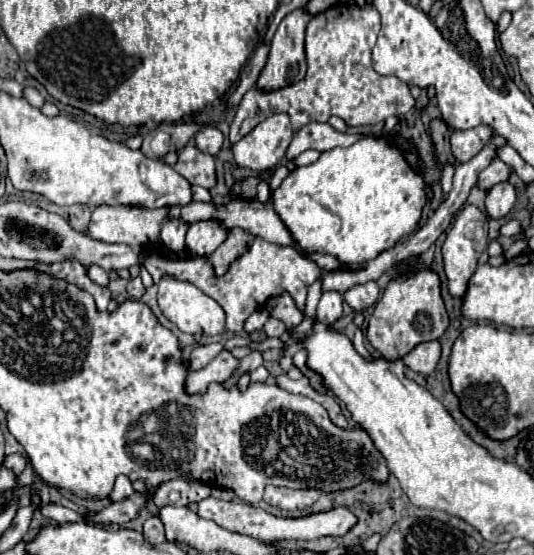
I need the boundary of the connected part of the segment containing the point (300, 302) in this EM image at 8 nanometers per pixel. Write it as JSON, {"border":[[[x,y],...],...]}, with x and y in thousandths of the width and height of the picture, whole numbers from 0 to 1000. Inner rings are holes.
{"border":[[[479,431],[476,441],[434,477],[416,499],[404,499],[397,474],[386,463],[348,463],[348,467],[307,467],[303,459],[292,456],[292,485],[277,485],[285,495],[288,510],[296,510],[307,495],[330,499],[337,506],[352,506],[367,514],[375,524],[393,532],[423,564],[423,593],[434,600],[449,600],[457,593],[457,578],[468,564],[479,557],[491,557],[506,535],[521,535],[524,528],[543,528],[547,539],[554,542],[558,557],[569,557],[573,546],[573,528],[577,517],[603,499],[603,485],[569,463],[558,449],[547,449],[547,441],[528,445],[528,441],[509,441],[494,431]]]}

